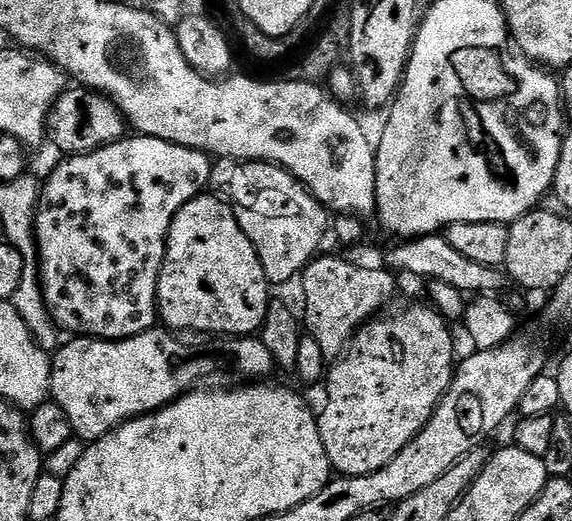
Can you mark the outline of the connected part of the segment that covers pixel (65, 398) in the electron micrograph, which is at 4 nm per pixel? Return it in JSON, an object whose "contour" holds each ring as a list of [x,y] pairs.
{"contour":[[[166,327],[146,329],[120,341],[104,341],[90,335],[79,335],[71,342],[60,344],[51,357],[51,395],[65,411],[71,424],[71,432],[84,443],[97,441],[110,433],[116,425],[145,413],[162,409],[184,391],[196,384],[202,373],[211,369],[211,353],[207,350],[208,338],[186,331],[175,332]]]}

